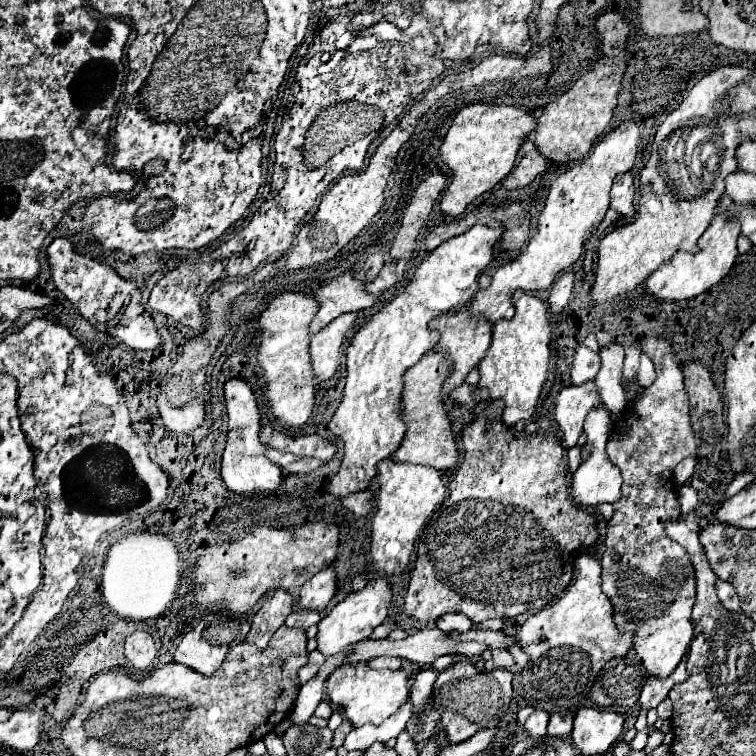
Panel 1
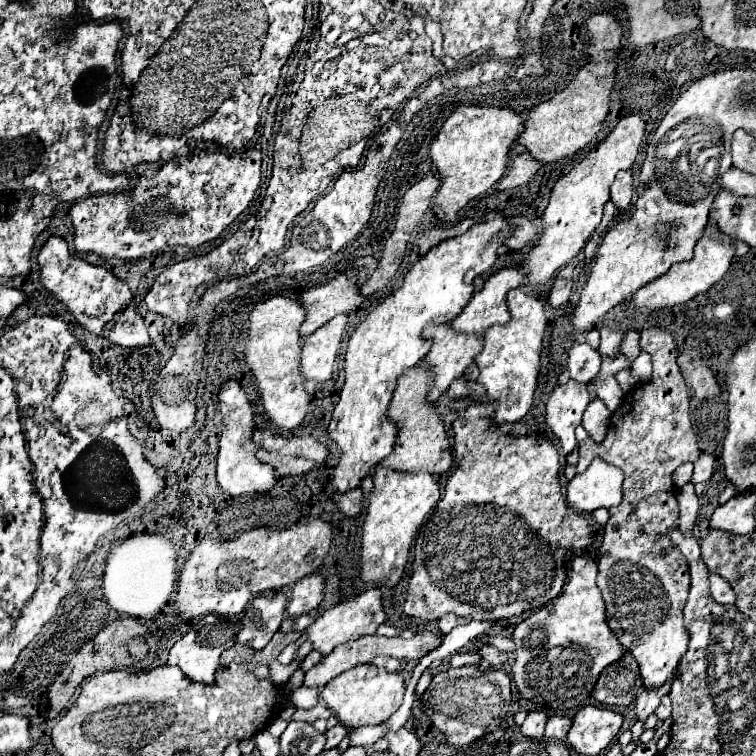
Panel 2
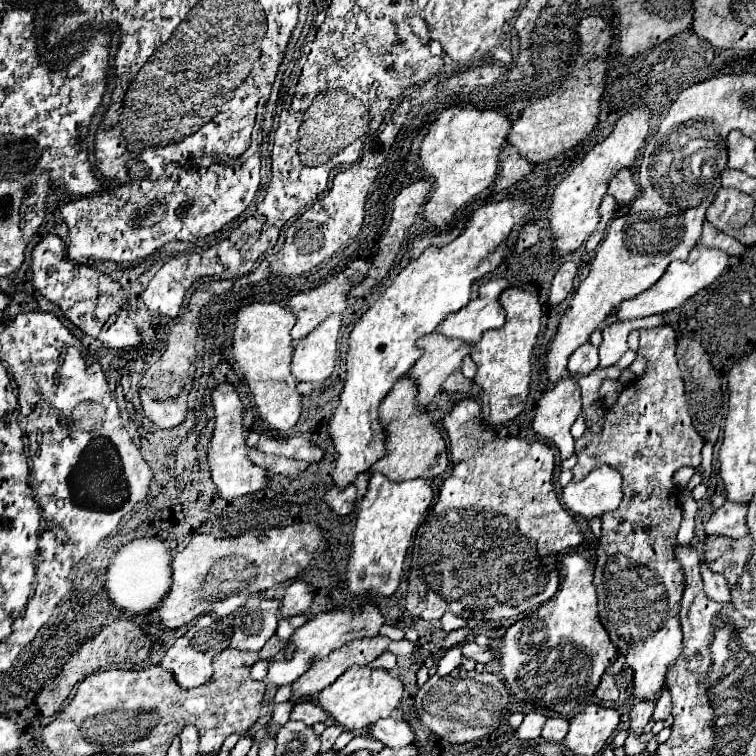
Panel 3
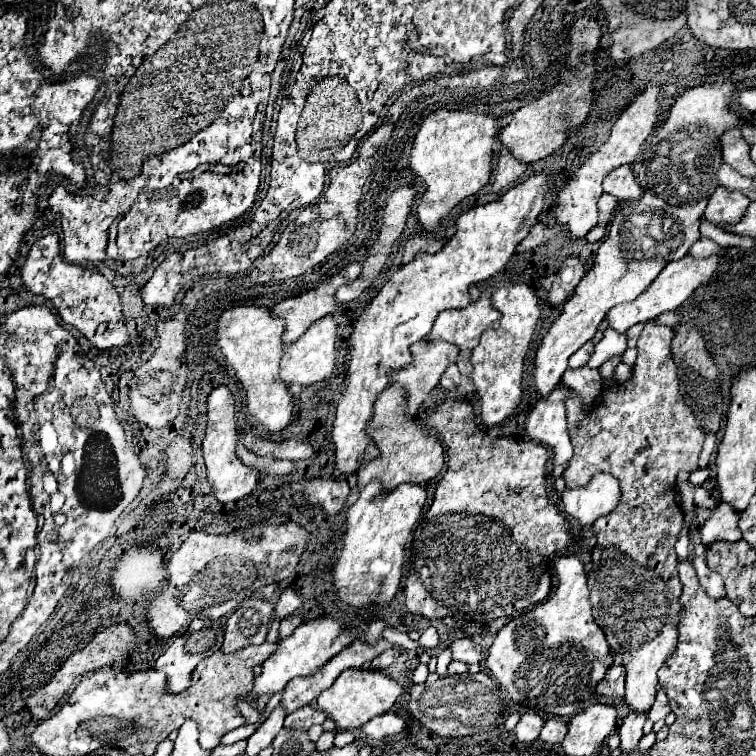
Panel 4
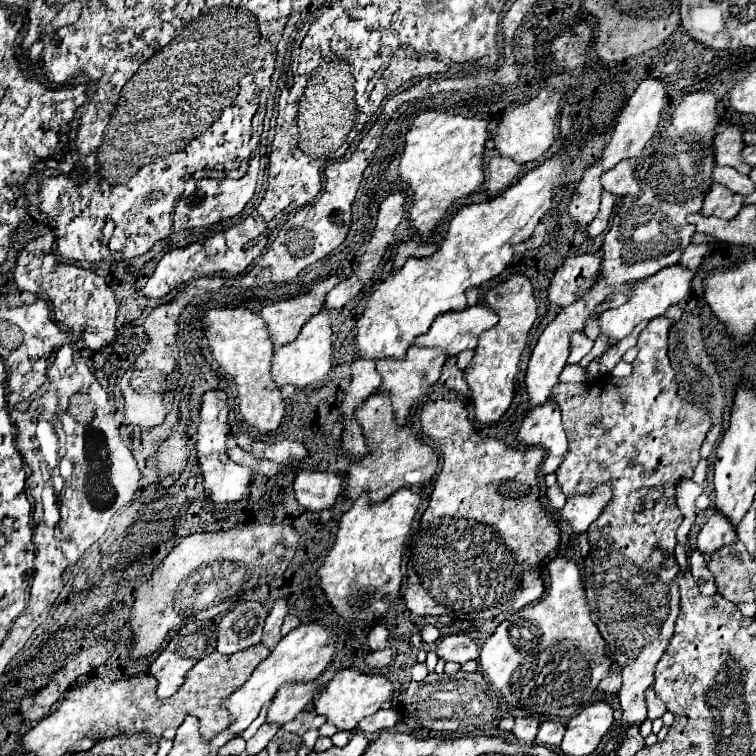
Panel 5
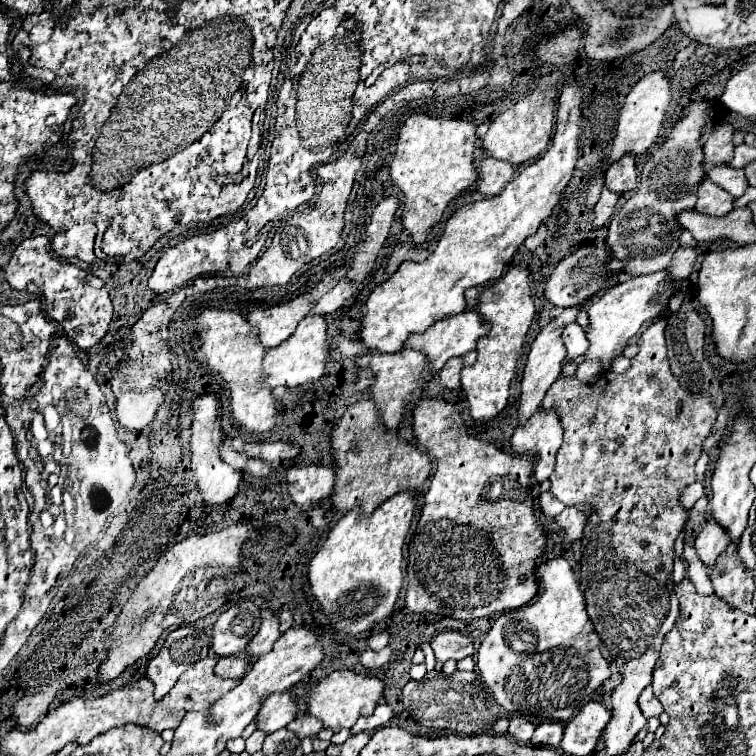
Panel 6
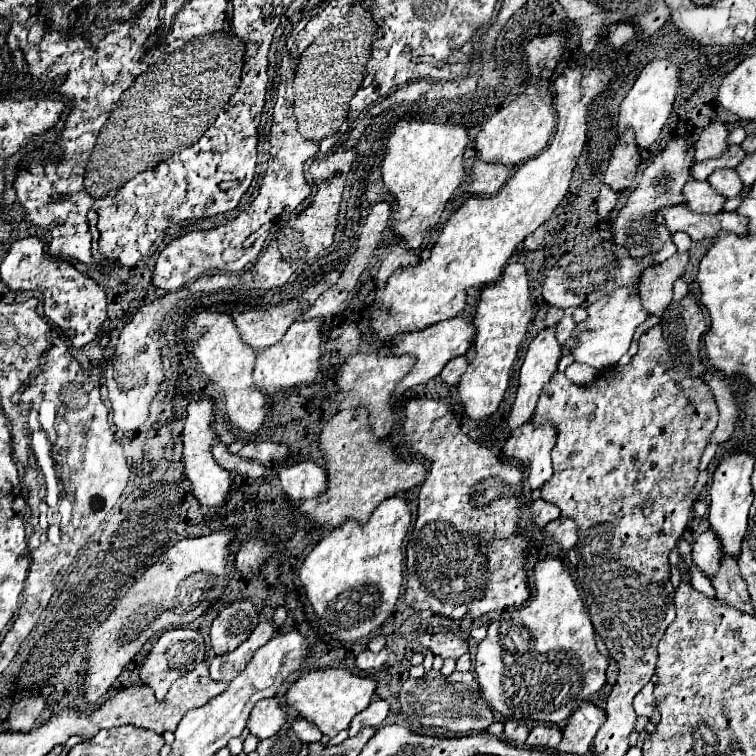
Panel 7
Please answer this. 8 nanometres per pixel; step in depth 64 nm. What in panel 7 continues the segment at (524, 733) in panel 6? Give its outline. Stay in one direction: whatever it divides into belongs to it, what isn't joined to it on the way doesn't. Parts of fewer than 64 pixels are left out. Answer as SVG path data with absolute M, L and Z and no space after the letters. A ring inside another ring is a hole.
M506 722L504 724L504 732L502 732L502 738L508 742L508 744L514 744L514 746L518 746L518 748L522 748L524 746L524 740L526 740L526 736L528 736L528 728L526 726L522 726L522 724L518 724L518 722Z

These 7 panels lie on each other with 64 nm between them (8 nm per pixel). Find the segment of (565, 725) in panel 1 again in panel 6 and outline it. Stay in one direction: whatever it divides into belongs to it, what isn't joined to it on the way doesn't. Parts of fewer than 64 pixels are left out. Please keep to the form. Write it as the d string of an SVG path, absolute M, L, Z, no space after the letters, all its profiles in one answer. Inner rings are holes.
M544 722L534 730L534 736L530 742L534 746L558 748L558 744L562 740L562 732L564 732L564 726L560 722Z

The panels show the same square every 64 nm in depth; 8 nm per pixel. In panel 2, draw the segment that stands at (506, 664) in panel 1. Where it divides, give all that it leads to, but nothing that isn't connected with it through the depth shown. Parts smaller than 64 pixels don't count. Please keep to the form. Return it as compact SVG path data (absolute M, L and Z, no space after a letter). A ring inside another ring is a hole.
M480 646L480 648L476 650L476 654L480 654L480 658L482 658L484 662L488 662L490 666L498 666L498 664L508 662L508 656L506 656L504 652L492 648L492 646Z

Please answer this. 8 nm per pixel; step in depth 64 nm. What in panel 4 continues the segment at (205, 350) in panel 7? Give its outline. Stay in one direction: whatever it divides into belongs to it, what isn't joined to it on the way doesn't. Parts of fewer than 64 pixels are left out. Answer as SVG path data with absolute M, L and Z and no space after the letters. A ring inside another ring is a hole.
M238 306L224 310L216 324L216 342L224 358L224 368L236 376L246 392L246 414L268 430L282 430L290 424L294 412L294 400L288 394L288 386L278 376L278 362L282 358L282 320L272 320L268 308Z

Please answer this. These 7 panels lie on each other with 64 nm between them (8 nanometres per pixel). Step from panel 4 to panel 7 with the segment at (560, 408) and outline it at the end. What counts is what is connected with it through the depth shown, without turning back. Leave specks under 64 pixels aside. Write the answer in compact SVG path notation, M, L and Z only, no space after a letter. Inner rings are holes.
M528 422L528 424L516 428L508 436L502 456L522 464L528 472L526 482L528 482L530 490L538 490L552 476L550 450L552 450L554 442L556 442L556 430L552 428L552 424L534 428Z

